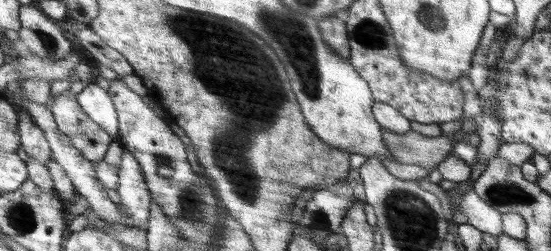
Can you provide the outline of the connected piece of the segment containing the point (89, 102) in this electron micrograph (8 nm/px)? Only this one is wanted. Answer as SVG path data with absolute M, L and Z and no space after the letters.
M92 83L88 85L88 88L85 88L78 97L84 110L98 122L102 128L105 128L115 138L121 138L119 110L109 90L105 90L97 83Z

